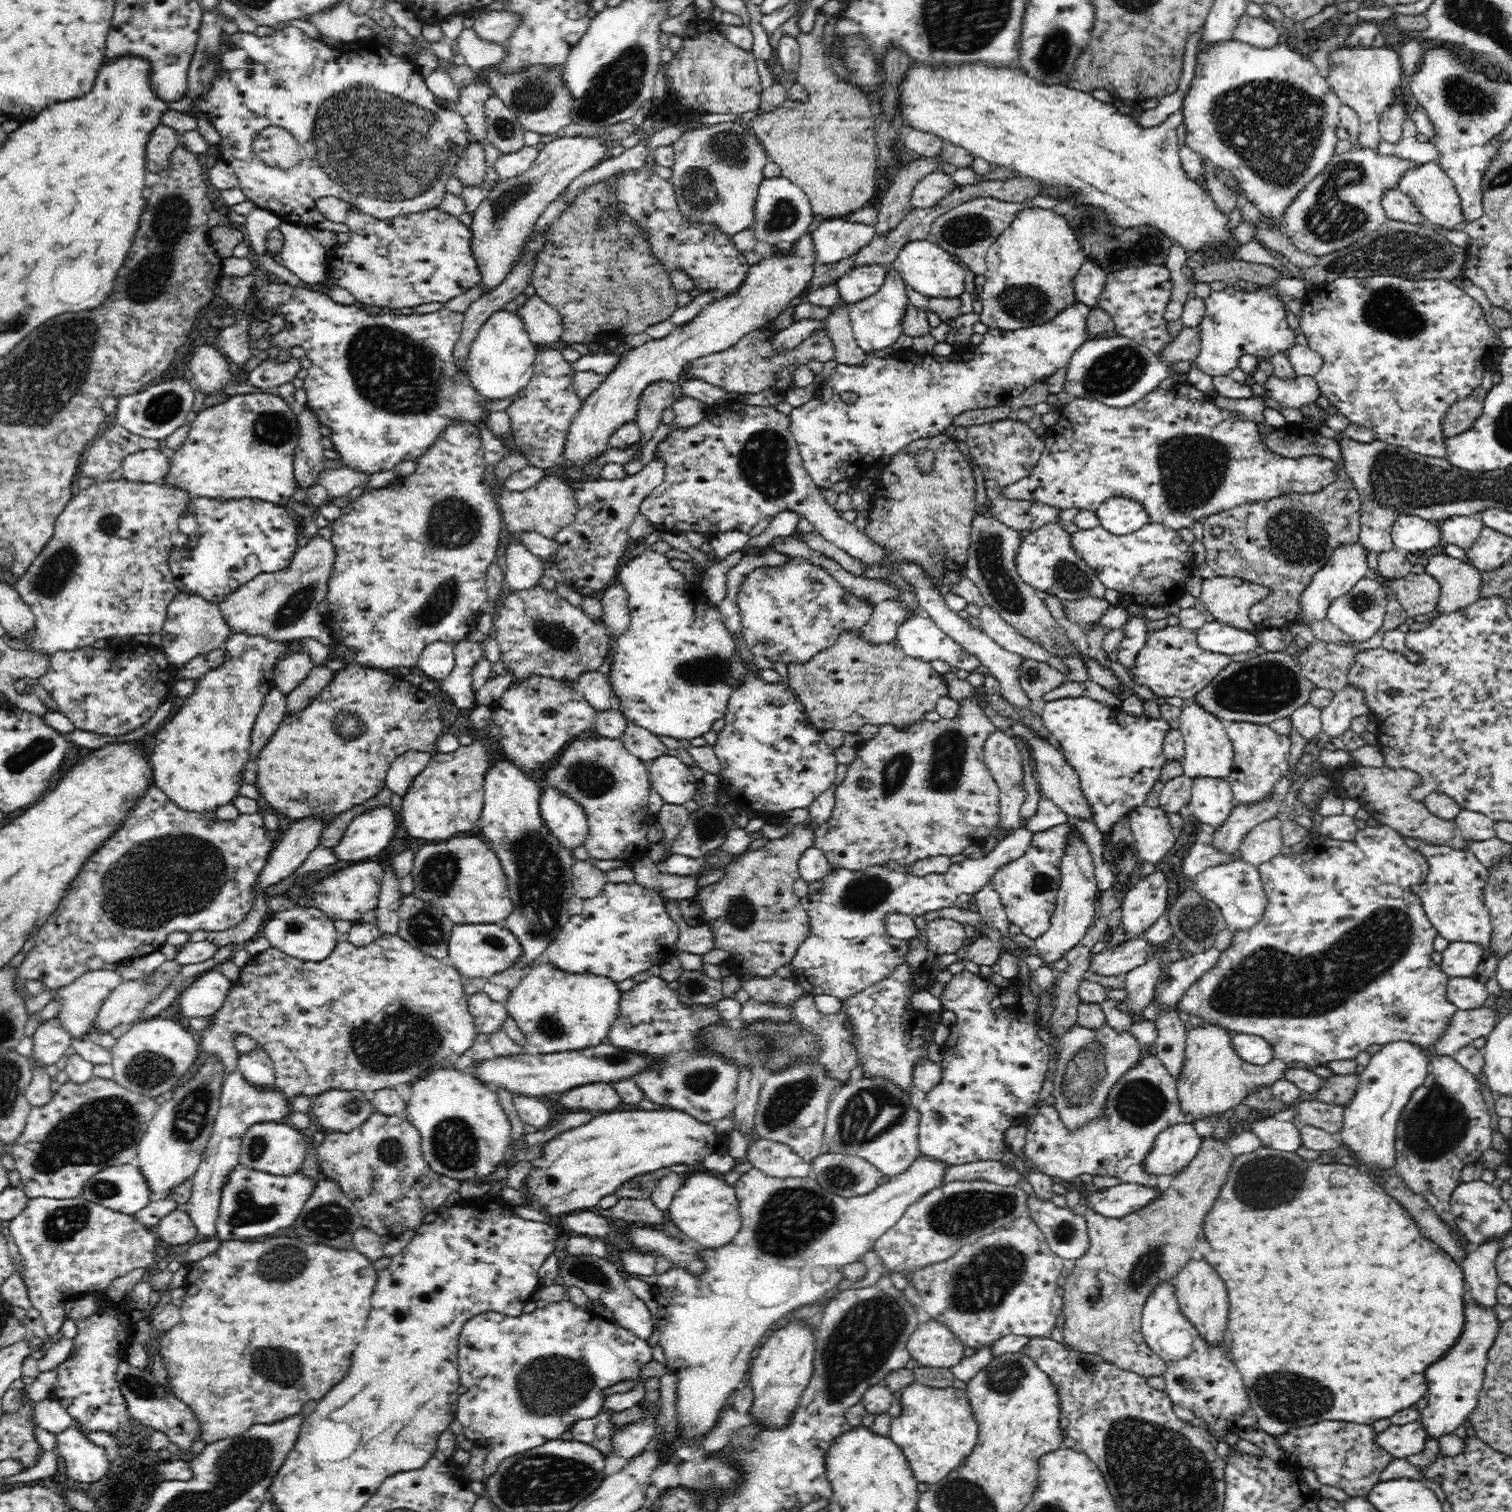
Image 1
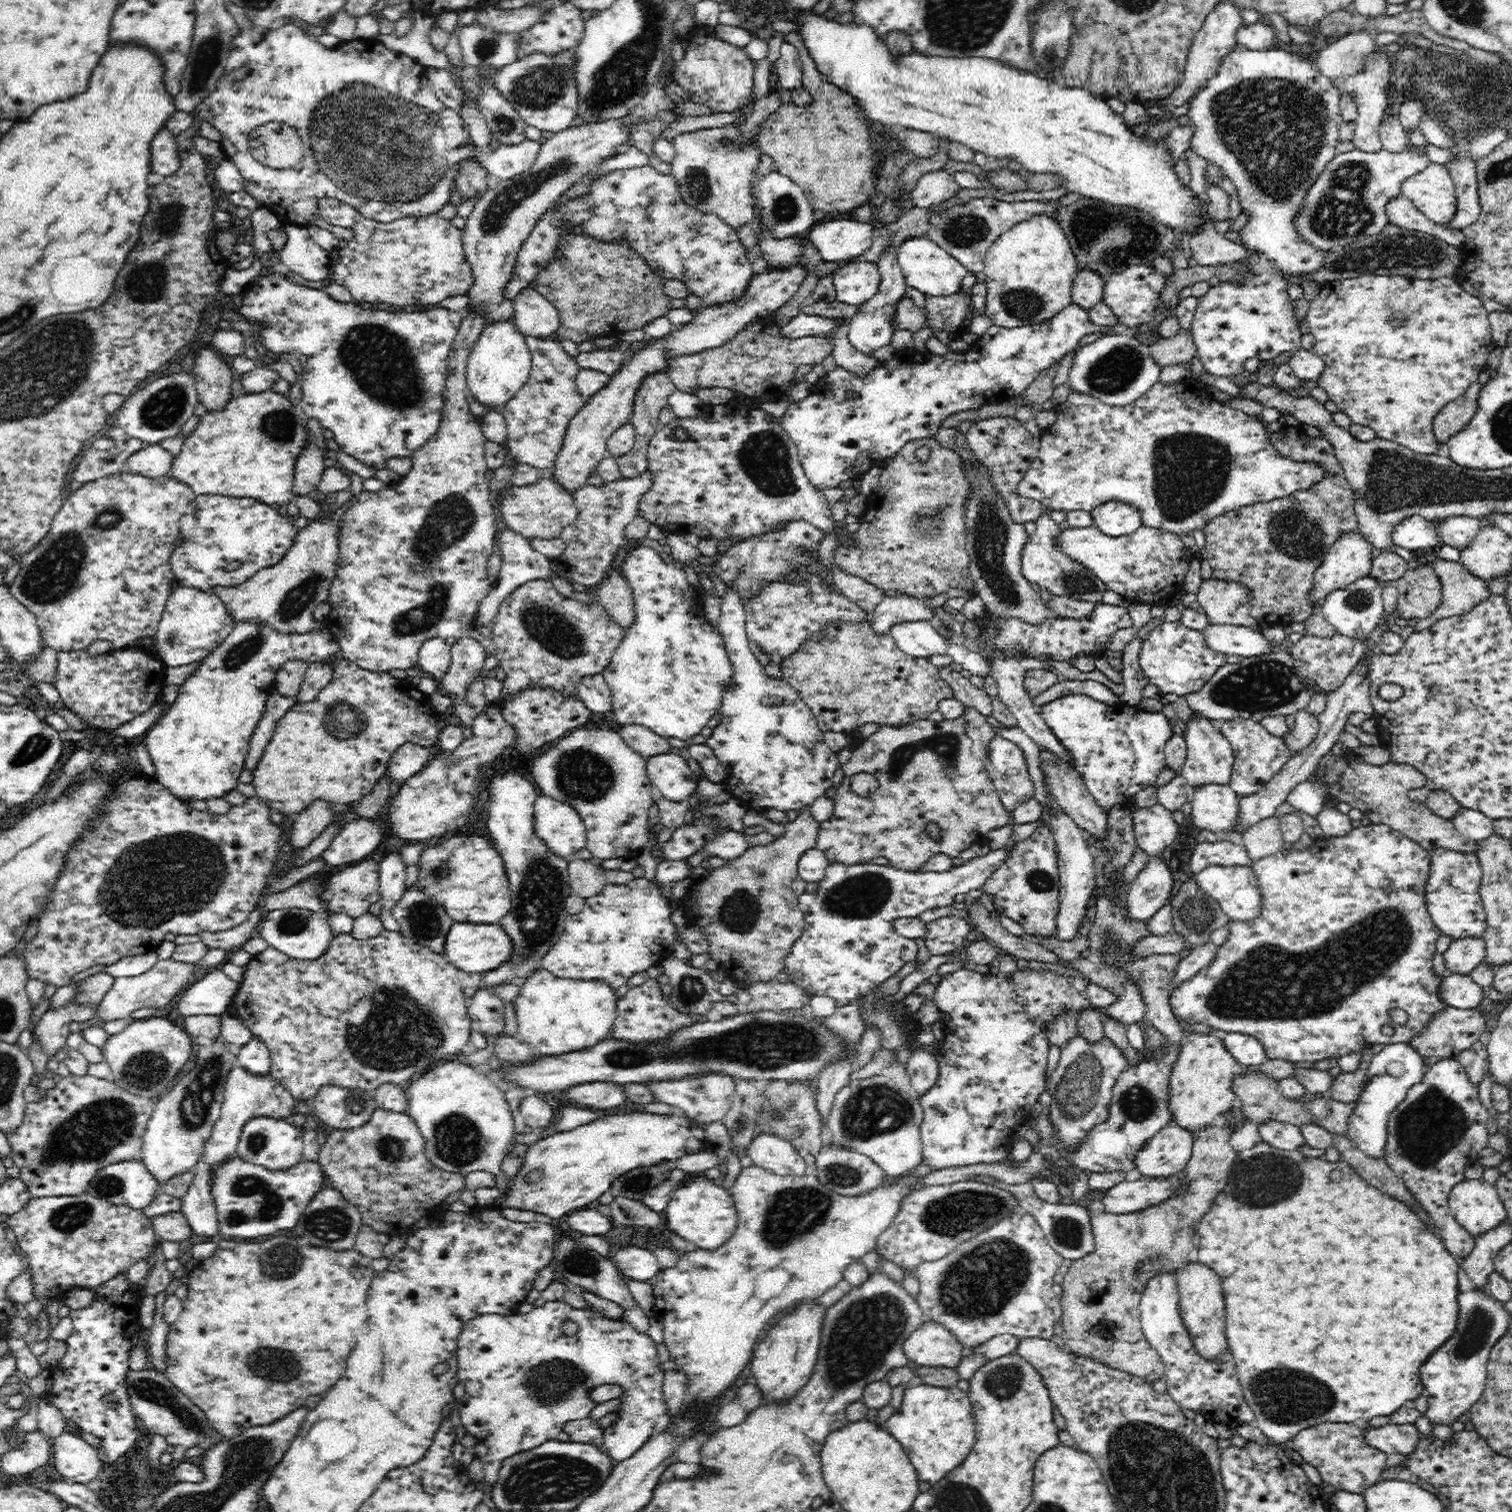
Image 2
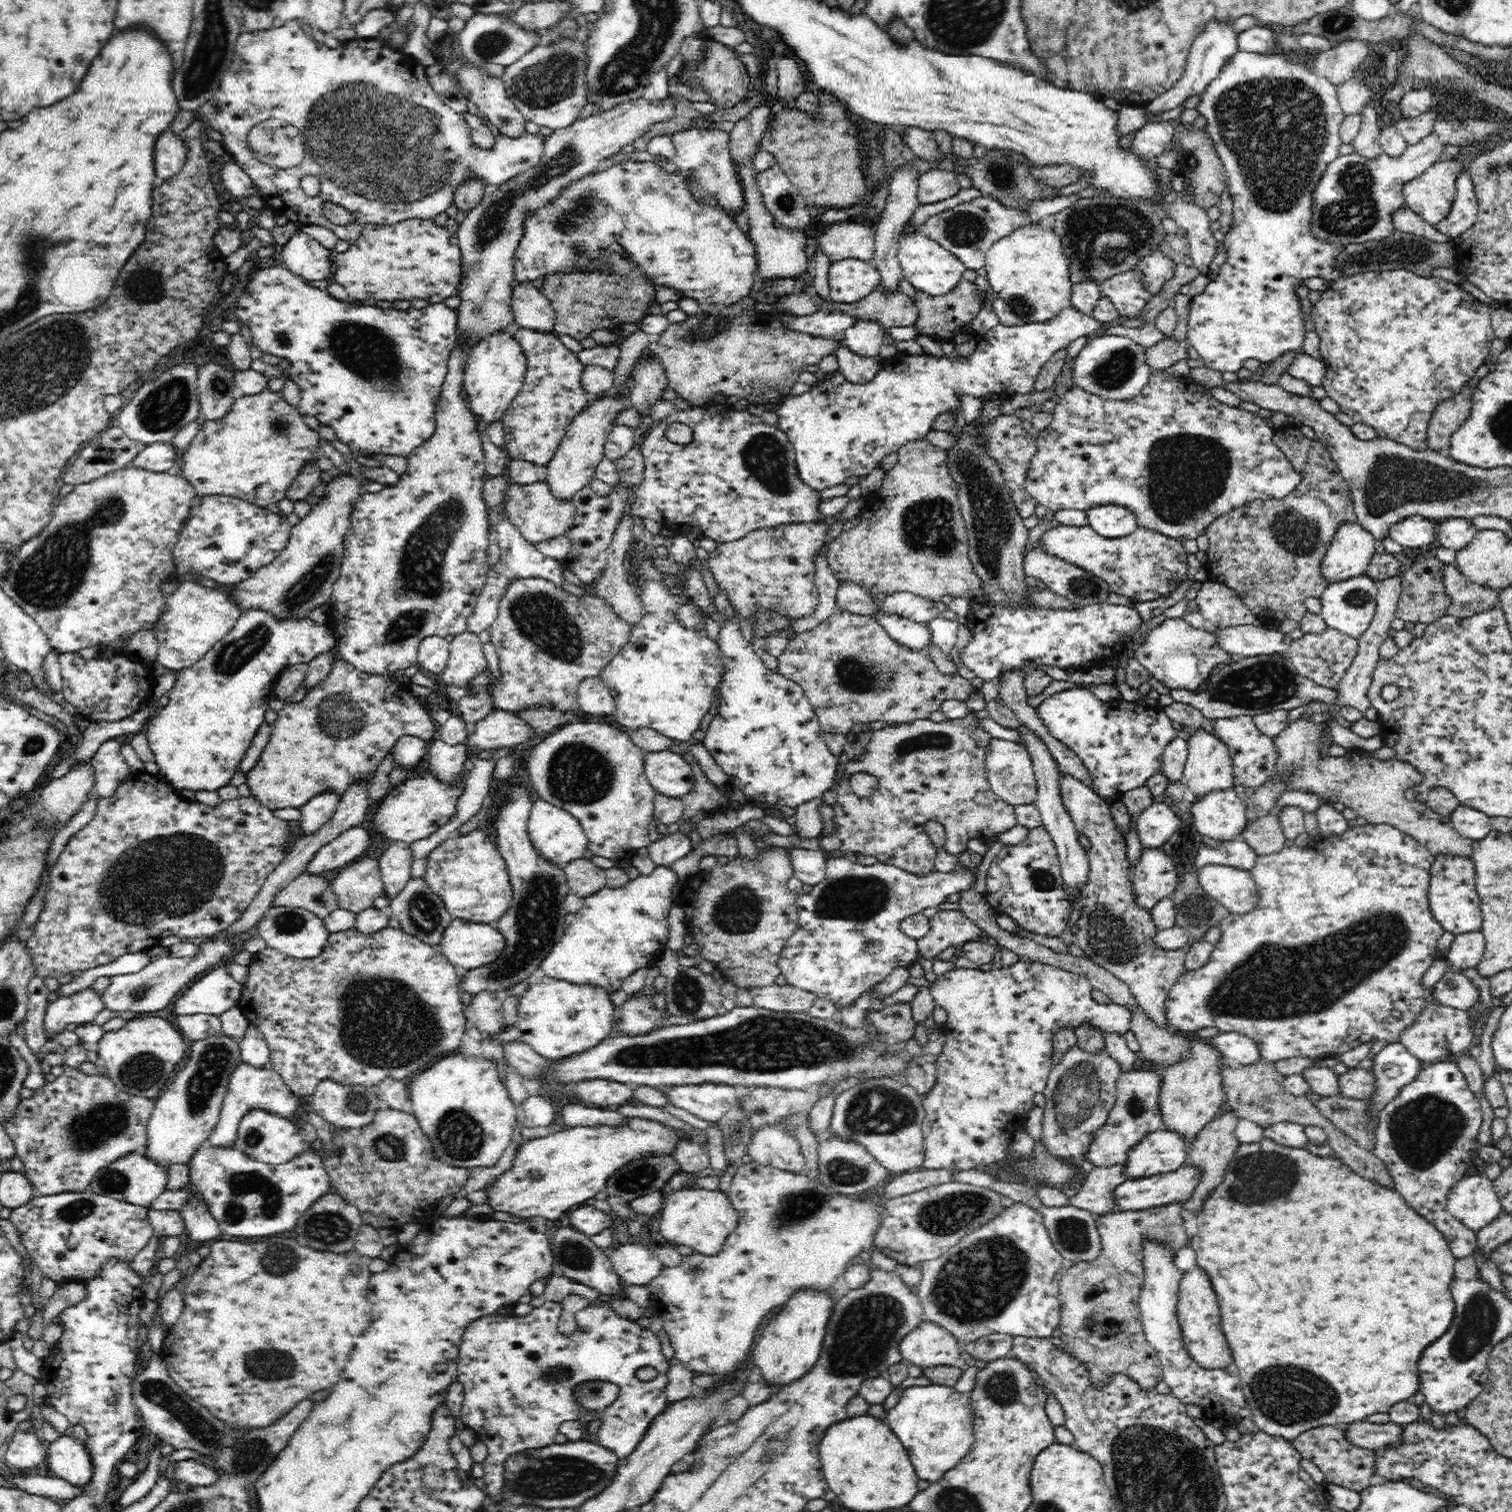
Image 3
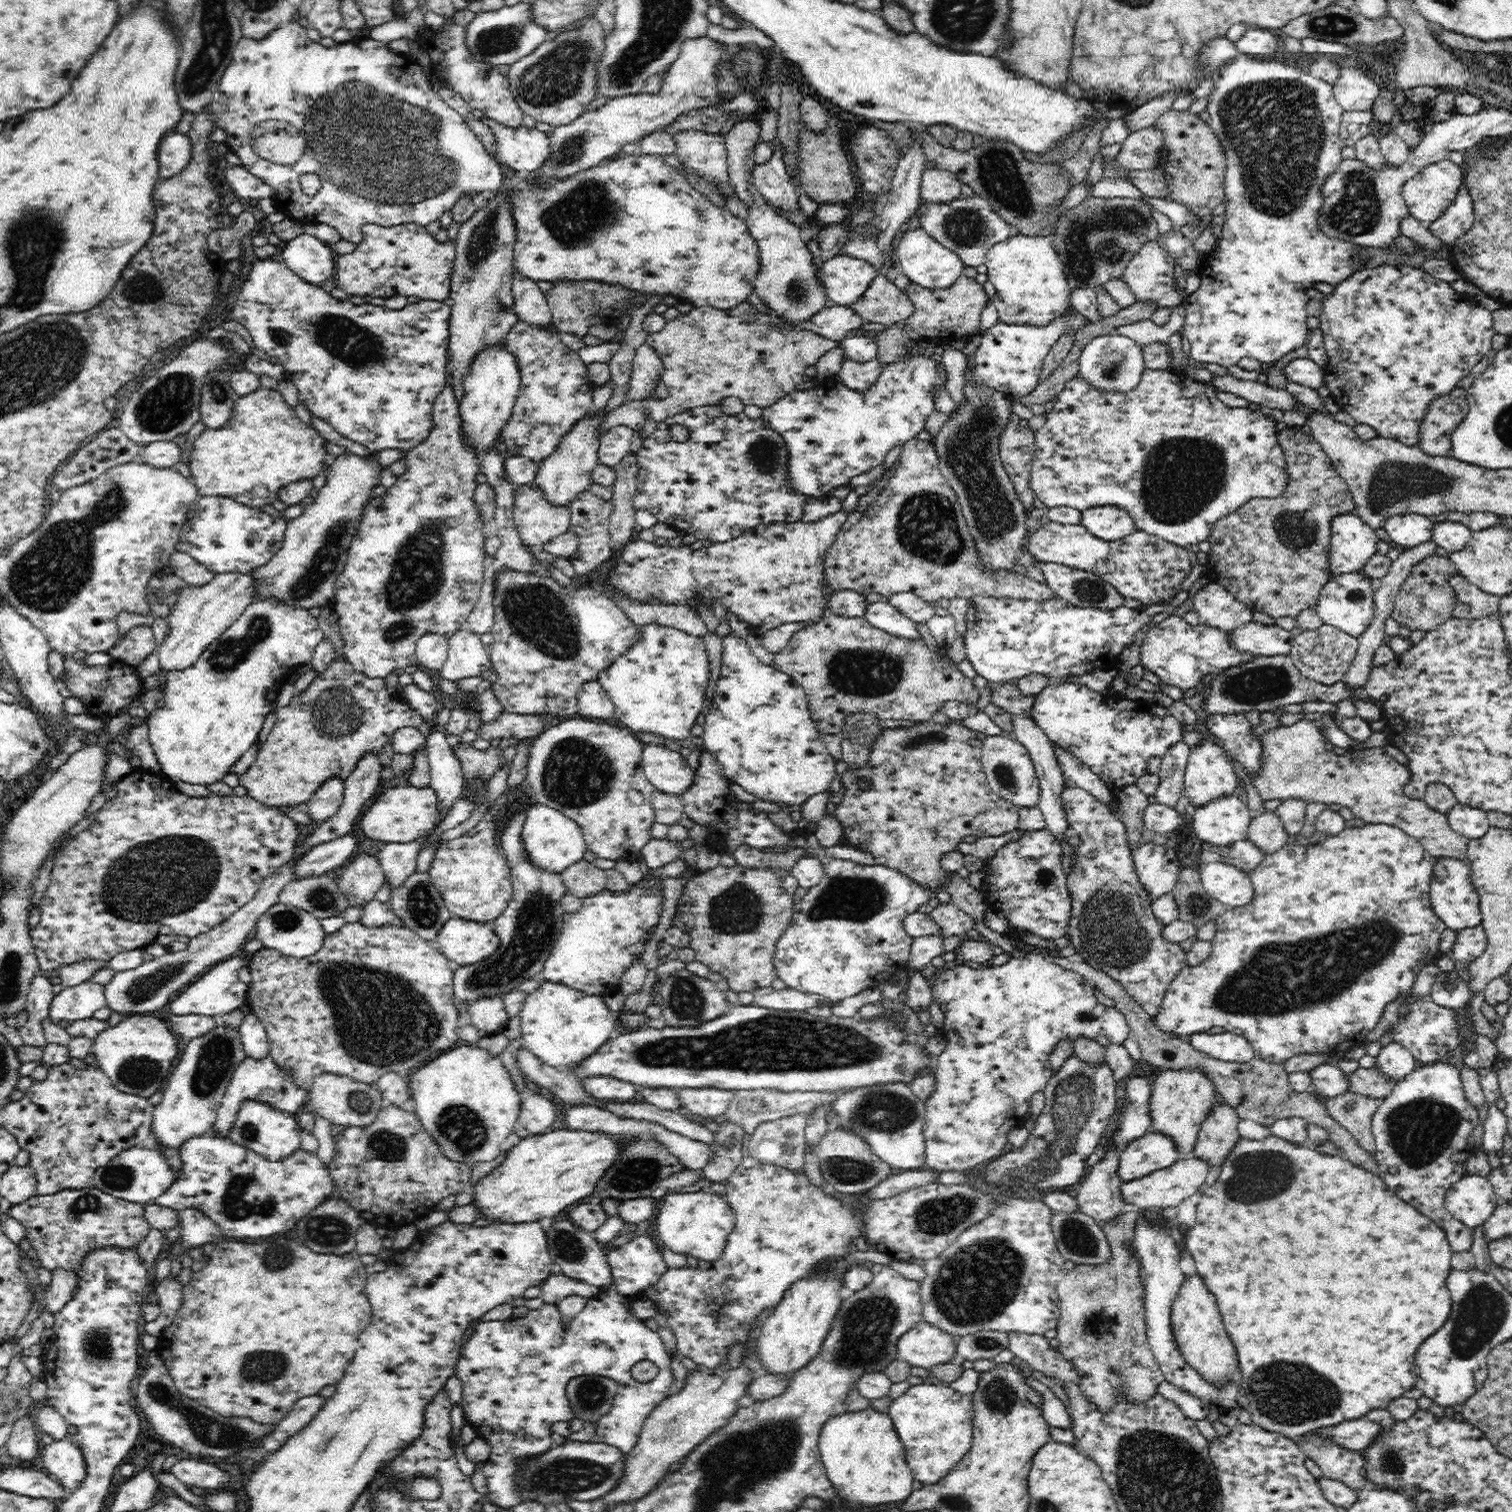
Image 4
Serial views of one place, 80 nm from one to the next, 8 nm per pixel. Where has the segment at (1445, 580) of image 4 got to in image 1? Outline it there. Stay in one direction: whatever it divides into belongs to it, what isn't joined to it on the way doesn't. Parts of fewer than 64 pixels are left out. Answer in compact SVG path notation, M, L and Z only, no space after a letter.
M1428 572L1411 573L1399 579L1386 581L1386 587L1394 587L1396 599L1402 604L1406 615L1414 618L1419 614L1429 614L1437 608L1441 586Z

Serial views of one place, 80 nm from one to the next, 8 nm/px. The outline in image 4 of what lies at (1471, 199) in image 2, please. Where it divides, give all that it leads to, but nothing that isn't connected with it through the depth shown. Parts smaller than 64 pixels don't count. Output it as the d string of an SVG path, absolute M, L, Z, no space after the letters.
M1463 186L1458 191L1457 199L1436 221L1429 226L1429 230L1443 245L1451 246L1466 235L1475 220L1473 201L1468 188Z

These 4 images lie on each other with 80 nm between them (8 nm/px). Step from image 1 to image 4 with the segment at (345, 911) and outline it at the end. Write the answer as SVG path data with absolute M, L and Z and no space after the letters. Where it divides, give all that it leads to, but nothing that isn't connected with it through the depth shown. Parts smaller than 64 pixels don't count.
M361 853L343 866L337 883L350 907L363 907L374 900L374 895L382 888L385 877L376 855Z

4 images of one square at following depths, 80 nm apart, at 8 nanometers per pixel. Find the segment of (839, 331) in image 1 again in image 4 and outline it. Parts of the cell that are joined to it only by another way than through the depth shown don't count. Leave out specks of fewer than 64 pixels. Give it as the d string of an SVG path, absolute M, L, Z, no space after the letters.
M844 358L841 369L836 375L846 387L854 391L865 391L875 383L883 367L876 358L865 363Z

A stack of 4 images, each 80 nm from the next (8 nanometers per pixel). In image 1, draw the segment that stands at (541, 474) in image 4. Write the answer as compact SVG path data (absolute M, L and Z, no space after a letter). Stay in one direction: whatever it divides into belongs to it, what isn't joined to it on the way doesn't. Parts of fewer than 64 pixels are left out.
M810 233L804 234L794 243L794 252L788 255L774 255L762 259L749 268L747 277L736 294L718 297L706 306L690 323L676 327L668 336L647 340L644 344L630 348L598 385L598 388L581 404L576 418L570 423L564 456L568 460L568 470L564 476L580 480L584 476L582 468L592 464L609 451L609 438L622 425L634 421L638 400L646 386L652 382L665 380L682 388L682 393L692 396L707 405L724 404L738 397L735 392L726 392L719 386L708 384L699 378L691 378L689 366L694 358L710 356L722 352L736 344L744 333L758 328L761 324L772 323L780 313L790 307L792 299L797 298L814 276L817 254Z

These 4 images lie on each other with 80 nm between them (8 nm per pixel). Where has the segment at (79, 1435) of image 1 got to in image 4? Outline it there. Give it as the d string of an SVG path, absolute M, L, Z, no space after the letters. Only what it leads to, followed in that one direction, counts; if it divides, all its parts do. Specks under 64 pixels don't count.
M67 1437L46 1445L42 1450L42 1462L46 1472L71 1491L86 1478L86 1461L82 1451Z

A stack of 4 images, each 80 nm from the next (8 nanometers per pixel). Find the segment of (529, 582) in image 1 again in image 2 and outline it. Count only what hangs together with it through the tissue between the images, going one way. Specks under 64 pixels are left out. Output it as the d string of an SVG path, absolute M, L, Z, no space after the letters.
M506 527L503 531L497 532L496 541L500 546L502 559L500 574L498 574L498 580L491 584L490 590L486 592L486 596L478 602L478 610L476 610L473 619L474 628L490 626L498 614L501 602L511 592L514 592L520 584L526 584L528 580L548 579L562 596L573 598L574 588L572 587L572 583L568 582L565 578L560 578L557 574L553 574L555 571L555 561L540 554L540 552L536 552L529 543L529 539Z

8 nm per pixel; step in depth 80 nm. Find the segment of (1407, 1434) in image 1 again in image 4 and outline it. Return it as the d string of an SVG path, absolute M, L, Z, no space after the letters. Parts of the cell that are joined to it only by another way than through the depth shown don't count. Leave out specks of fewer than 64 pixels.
M1352 1419L1340 1424L1318 1428L1314 1433L1332 1439L1340 1447L1353 1451L1361 1451L1376 1436L1382 1432L1382 1425L1376 1421L1364 1421L1364 1419Z

